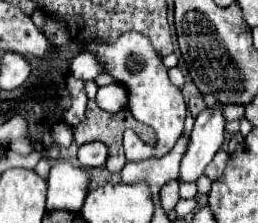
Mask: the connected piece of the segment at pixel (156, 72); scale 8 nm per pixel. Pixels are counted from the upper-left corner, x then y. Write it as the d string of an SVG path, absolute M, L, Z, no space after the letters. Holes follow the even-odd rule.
M124 33L116 43L112 43L112 45L92 43L92 45L88 45L88 51L96 53L98 59L102 59L106 63L108 73L128 89L128 93L130 93L128 109L134 115L134 119L150 125L156 131L154 145L144 143L132 129L124 131L122 141L127 162L138 162L141 159L148 159L148 157L166 155L182 135L182 127L184 127L184 119L186 119L186 103L184 103L182 91L170 83L168 73L166 73L168 69L160 63L160 55L152 49L150 41L140 33ZM130 61L138 63L140 69L134 71L128 65Z

